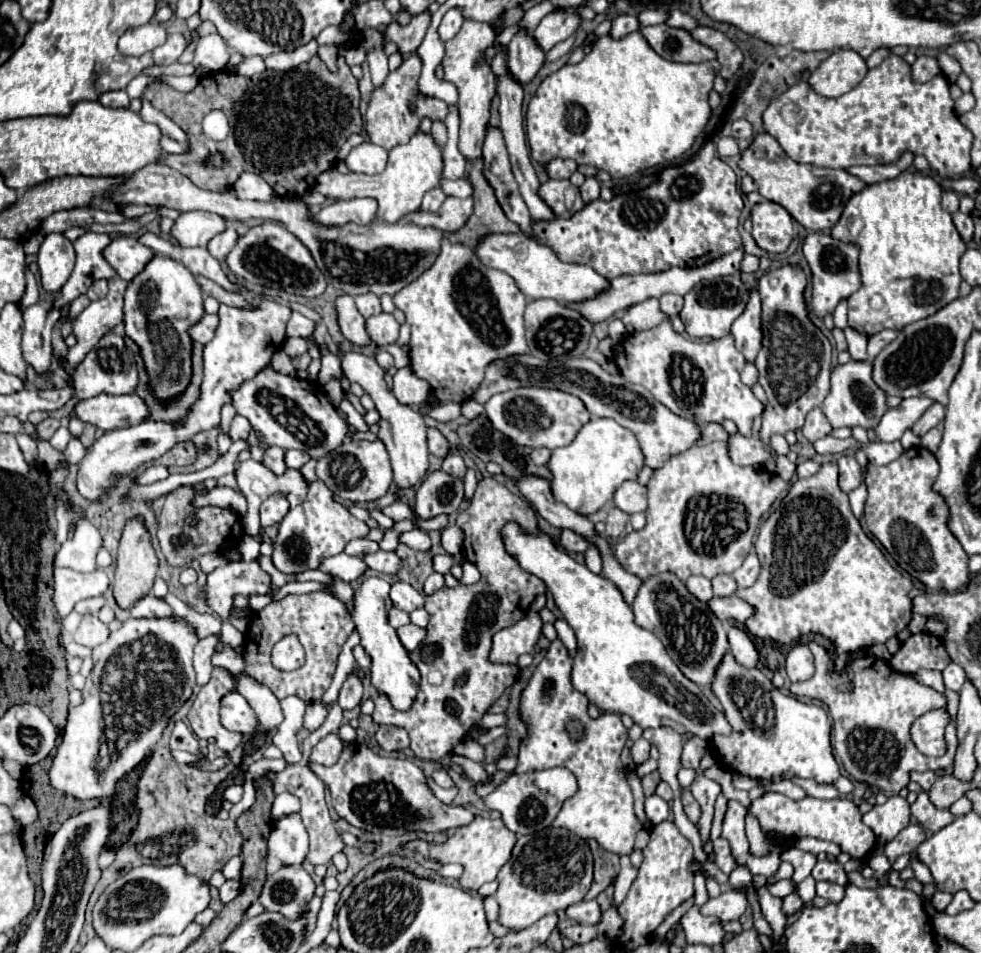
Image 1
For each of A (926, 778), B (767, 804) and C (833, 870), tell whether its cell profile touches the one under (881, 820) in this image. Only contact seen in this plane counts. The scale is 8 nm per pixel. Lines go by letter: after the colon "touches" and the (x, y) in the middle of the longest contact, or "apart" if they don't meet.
A: apart
B: touches (870, 828)
C: apart

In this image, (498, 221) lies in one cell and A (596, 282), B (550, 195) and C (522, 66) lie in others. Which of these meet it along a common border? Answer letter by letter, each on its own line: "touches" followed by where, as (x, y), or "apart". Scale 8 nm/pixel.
A: touches (497, 233)
B: apart
C: apart

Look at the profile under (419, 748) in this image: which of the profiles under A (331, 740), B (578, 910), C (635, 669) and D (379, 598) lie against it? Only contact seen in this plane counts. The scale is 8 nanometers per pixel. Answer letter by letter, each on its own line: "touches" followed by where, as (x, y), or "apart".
A: apart
B: apart
C: touches (514, 556)
D: touches (416, 695)

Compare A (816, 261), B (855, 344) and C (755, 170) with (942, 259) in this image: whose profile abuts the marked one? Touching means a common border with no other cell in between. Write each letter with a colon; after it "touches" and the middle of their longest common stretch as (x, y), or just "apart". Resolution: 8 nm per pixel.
A: touches (857, 258)
B: touches (857, 331)
C: touches (845, 204)

